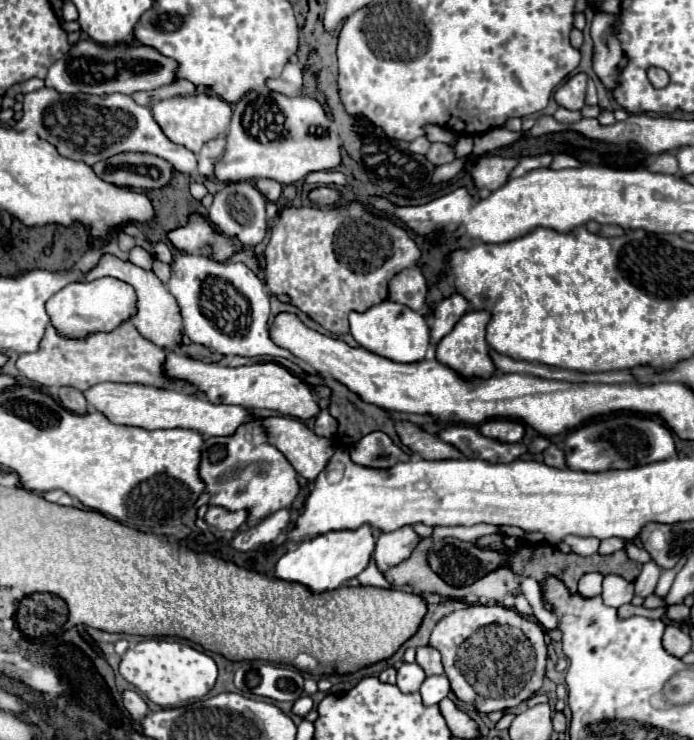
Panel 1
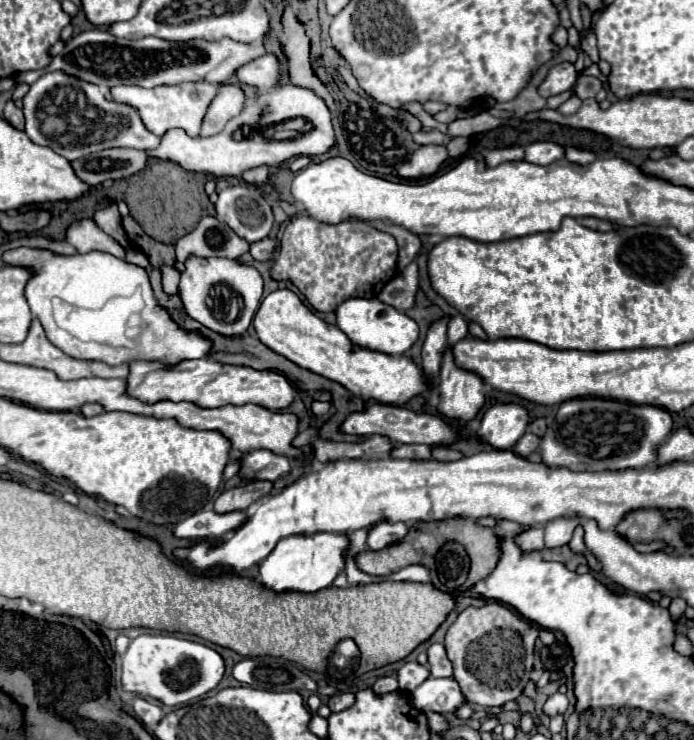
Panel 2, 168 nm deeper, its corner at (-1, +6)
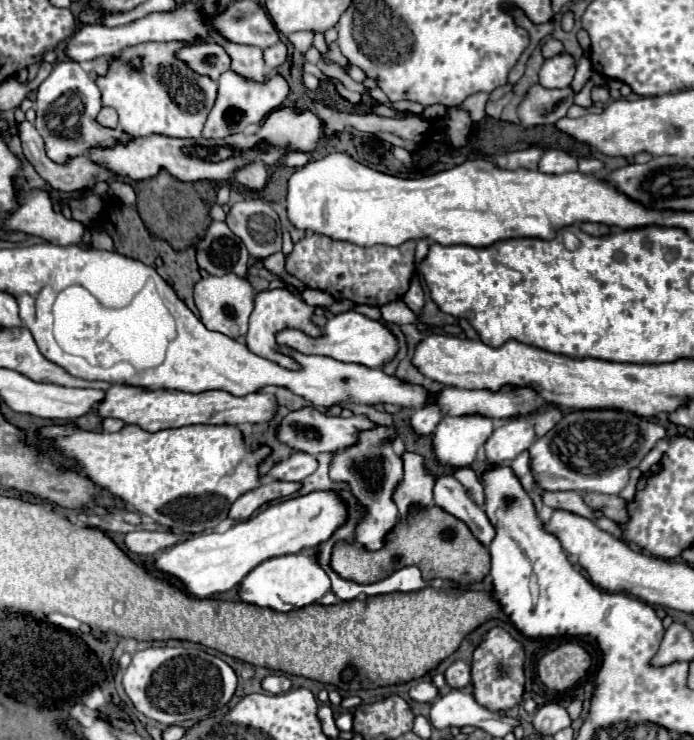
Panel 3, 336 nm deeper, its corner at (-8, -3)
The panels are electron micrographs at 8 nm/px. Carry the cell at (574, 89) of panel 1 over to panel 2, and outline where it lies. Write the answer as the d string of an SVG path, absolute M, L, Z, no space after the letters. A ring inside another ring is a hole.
M559 62L553 68L549 68L545 80L539 84L537 92L547 98L547 96L555 96L561 92L567 92L577 80L577 70L571 62Z

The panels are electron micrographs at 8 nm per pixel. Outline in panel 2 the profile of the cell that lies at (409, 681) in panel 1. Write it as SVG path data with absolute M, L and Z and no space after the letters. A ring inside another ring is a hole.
M407 662L407 664L401 666L397 678L399 678L399 688L409 694L409 692L413 692L421 682L425 682L425 680L429 678L429 670L427 670L425 666L421 666L419 662Z

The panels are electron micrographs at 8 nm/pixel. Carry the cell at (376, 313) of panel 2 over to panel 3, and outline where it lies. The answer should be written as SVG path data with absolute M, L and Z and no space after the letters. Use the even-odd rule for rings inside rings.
M346 311L340 315L334 315L326 327L324 327L324 337L312 339L304 333L300 333L298 329L284 329L278 335L278 343L280 345L288 345L300 353L312 353L312 355L326 355L332 357L336 361L342 363L356 363L356 365L364 365L368 369L382 369L386 363L390 363L396 353L398 353L398 337L392 333L392 329L388 329L382 321L370 319L362 313L356 311Z

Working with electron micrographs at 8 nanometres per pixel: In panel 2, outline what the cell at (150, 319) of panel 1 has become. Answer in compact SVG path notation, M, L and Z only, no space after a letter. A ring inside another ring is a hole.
M77 220L65 230L65 240L75 246L77 252L85 254L91 250L109 252L117 258L125 258L125 252L117 240L113 240L109 234L105 234L93 220Z

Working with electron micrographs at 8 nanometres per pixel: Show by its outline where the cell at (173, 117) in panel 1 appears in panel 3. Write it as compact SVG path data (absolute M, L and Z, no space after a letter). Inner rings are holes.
M144 43L132 49L124 49L120 57L120 65L112 65L112 73L108 77L98 77L96 85L102 91L102 103L110 105L118 111L120 127L136 137L148 135L168 135L168 137L200 137L206 117L216 101L218 85L208 81L208 77L200 77L192 73L186 65L180 65L172 53L186 43ZM128 57L144 57L144 69L140 73L132 73L128 69ZM180 95L184 95L184 105L180 109Z

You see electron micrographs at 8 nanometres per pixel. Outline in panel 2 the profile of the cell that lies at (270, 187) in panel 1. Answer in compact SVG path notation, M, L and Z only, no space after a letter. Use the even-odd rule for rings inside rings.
M257 166L257 168L251 168L251 170L245 170L243 172L243 180L247 184L265 184L271 176L271 168L269 166Z

